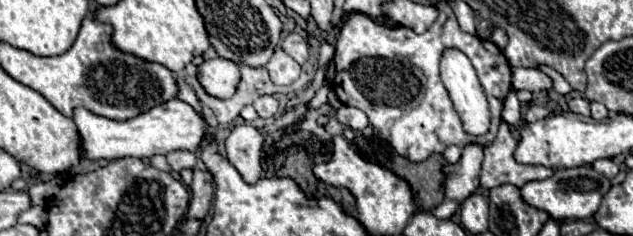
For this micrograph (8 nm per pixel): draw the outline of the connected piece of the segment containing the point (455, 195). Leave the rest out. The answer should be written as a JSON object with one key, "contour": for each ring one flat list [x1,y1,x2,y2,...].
{"contour":[[472,143,463,148,460,163,443,167,445,177,444,201,434,209,438,219,450,219,466,197,478,187,478,173,482,165,482,147]]}

